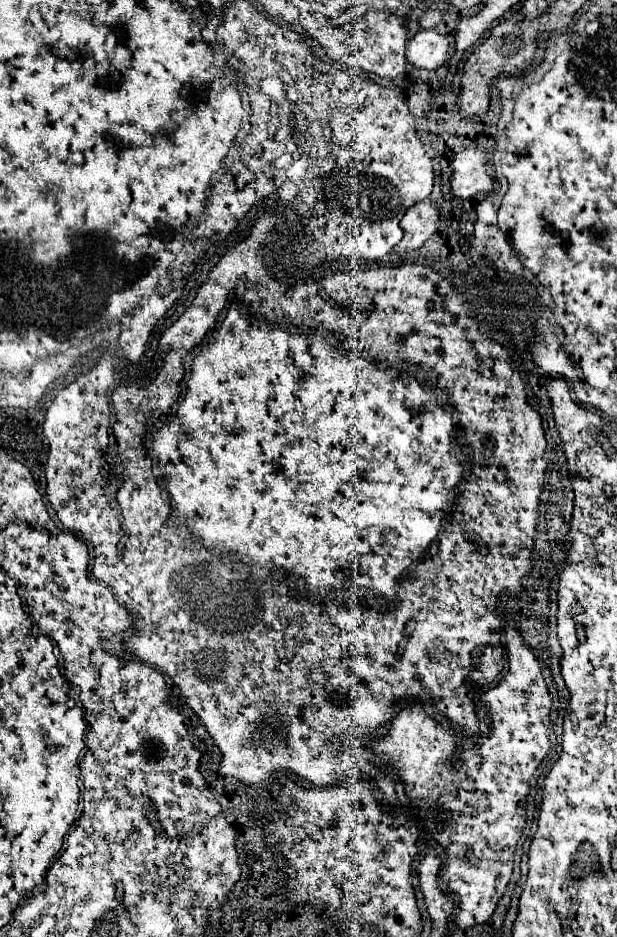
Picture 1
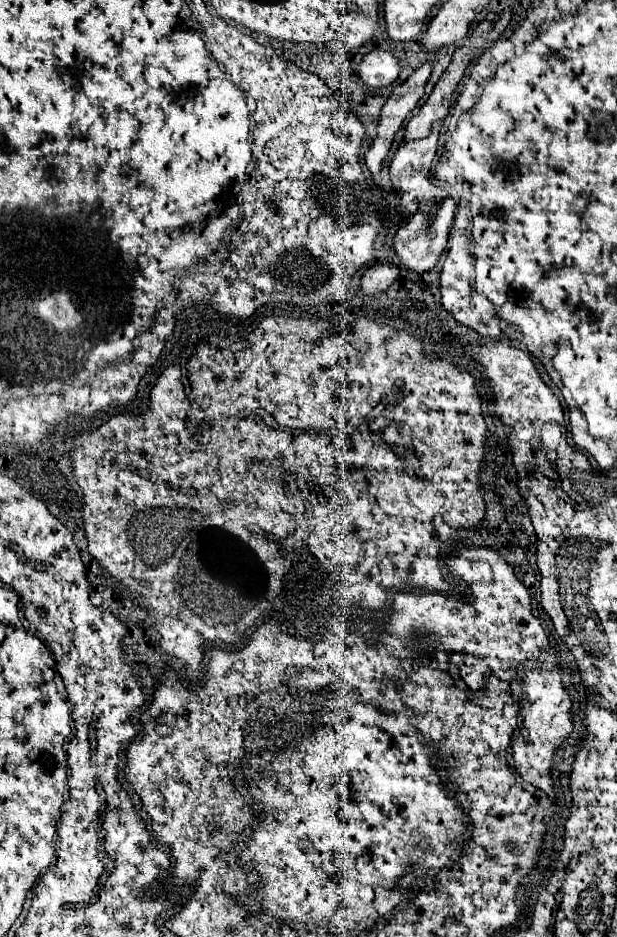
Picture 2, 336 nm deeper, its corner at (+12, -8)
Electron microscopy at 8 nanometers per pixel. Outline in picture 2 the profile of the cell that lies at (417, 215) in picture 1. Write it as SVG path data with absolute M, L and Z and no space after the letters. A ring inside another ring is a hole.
M377 263L373 267L369 267L363 273L361 279L361 291L365 295L375 295L375 293L383 293L391 287L391 283L399 277L399 267L391 265L391 263Z

